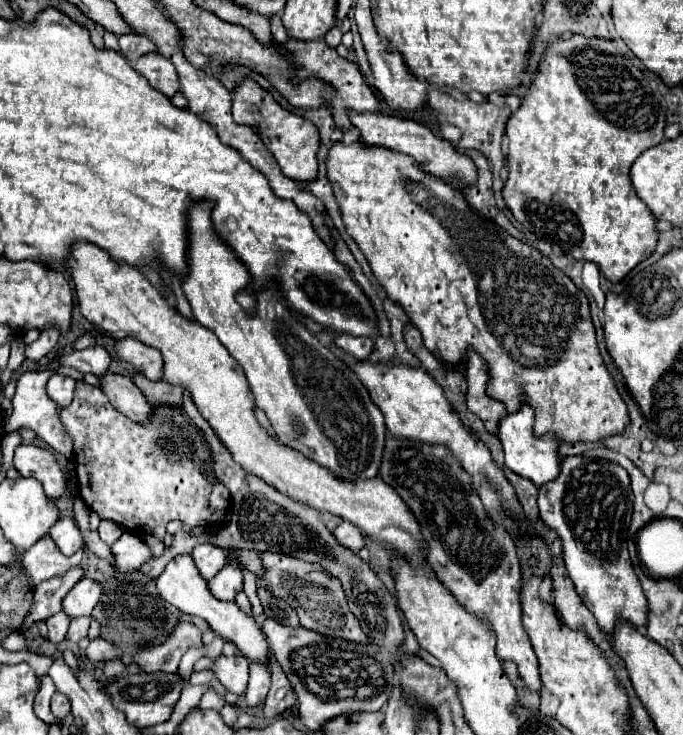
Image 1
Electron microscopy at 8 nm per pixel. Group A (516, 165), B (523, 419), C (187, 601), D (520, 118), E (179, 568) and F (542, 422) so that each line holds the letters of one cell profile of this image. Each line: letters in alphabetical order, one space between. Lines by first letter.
A D
B
C E
F

